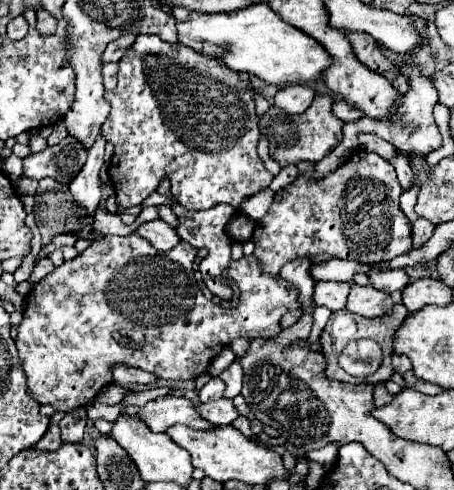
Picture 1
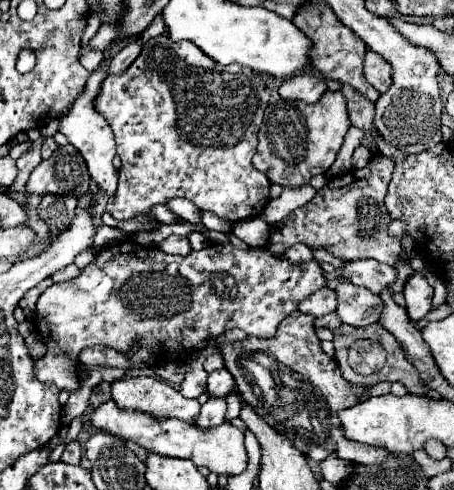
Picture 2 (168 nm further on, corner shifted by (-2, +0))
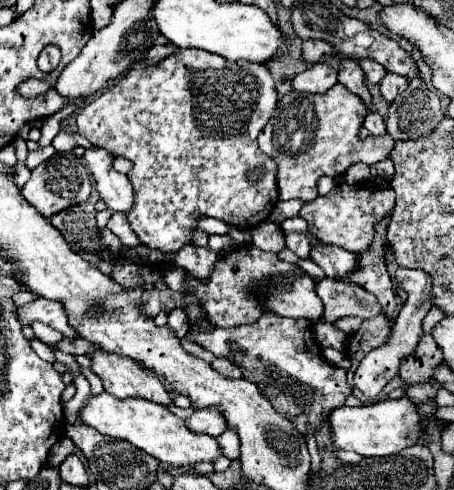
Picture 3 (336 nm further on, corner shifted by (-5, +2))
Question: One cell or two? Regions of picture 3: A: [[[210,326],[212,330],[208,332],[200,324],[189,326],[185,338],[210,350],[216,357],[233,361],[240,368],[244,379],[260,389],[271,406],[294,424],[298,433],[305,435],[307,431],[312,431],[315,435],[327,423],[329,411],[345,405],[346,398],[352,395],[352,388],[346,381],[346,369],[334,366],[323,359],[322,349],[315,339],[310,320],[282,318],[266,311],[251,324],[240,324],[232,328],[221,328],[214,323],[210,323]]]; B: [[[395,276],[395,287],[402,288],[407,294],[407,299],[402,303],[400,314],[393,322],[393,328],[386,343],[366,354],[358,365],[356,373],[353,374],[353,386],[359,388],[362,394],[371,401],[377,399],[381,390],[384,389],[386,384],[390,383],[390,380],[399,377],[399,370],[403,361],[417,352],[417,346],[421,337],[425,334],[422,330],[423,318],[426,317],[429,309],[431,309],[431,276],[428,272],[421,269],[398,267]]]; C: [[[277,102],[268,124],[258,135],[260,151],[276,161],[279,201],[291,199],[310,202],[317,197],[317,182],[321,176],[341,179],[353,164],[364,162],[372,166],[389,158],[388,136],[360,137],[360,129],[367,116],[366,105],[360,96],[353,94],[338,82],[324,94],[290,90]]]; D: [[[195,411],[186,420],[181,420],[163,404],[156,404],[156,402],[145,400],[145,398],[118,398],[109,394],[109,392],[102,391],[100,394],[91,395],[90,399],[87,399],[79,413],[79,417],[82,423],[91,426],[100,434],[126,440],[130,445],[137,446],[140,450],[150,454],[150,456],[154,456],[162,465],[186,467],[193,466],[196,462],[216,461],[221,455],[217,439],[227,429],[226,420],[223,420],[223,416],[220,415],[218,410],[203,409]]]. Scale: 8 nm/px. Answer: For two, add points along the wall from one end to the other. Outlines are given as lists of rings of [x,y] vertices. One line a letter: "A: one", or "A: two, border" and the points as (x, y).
A: one
B: one
C: one
D: two, border (184, 420), (183, 422), (192, 431), (217, 438)

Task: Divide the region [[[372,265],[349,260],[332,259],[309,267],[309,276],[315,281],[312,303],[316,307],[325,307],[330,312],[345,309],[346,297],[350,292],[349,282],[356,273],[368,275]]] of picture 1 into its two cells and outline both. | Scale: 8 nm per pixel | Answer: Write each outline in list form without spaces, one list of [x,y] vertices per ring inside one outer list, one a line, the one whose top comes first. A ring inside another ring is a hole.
[[[332,259],[321,264],[312,264],[309,267],[309,276],[312,281],[319,282],[351,282],[356,273],[364,273],[368,275],[372,265],[361,264],[349,260]]]
[[[319,281],[315,283],[312,303],[316,307],[325,307],[330,312],[345,309],[346,297],[350,292],[350,285],[340,281]]]

